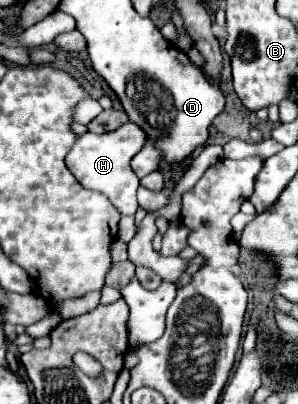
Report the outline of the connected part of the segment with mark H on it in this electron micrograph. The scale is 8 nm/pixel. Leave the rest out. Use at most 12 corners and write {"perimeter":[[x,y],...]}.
{"perimeter":[[125,123],[83,133],[65,163],[81,185],[135,215],[129,161],[147,135]]}

